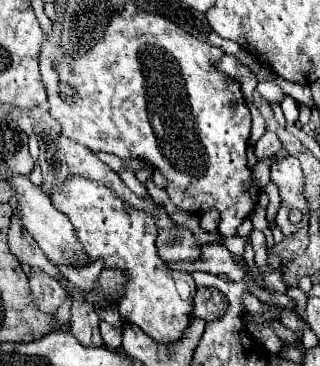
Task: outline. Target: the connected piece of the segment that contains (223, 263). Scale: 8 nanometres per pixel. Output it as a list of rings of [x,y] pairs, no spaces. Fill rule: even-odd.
[[[209,243],[201,247],[203,255],[199,255],[199,259],[195,259],[193,263],[167,263],[169,269],[175,271],[205,271],[205,273],[213,273],[213,275],[227,275],[231,281],[239,281],[243,279],[243,269],[235,263],[233,255],[227,251],[225,245],[219,243]]]

